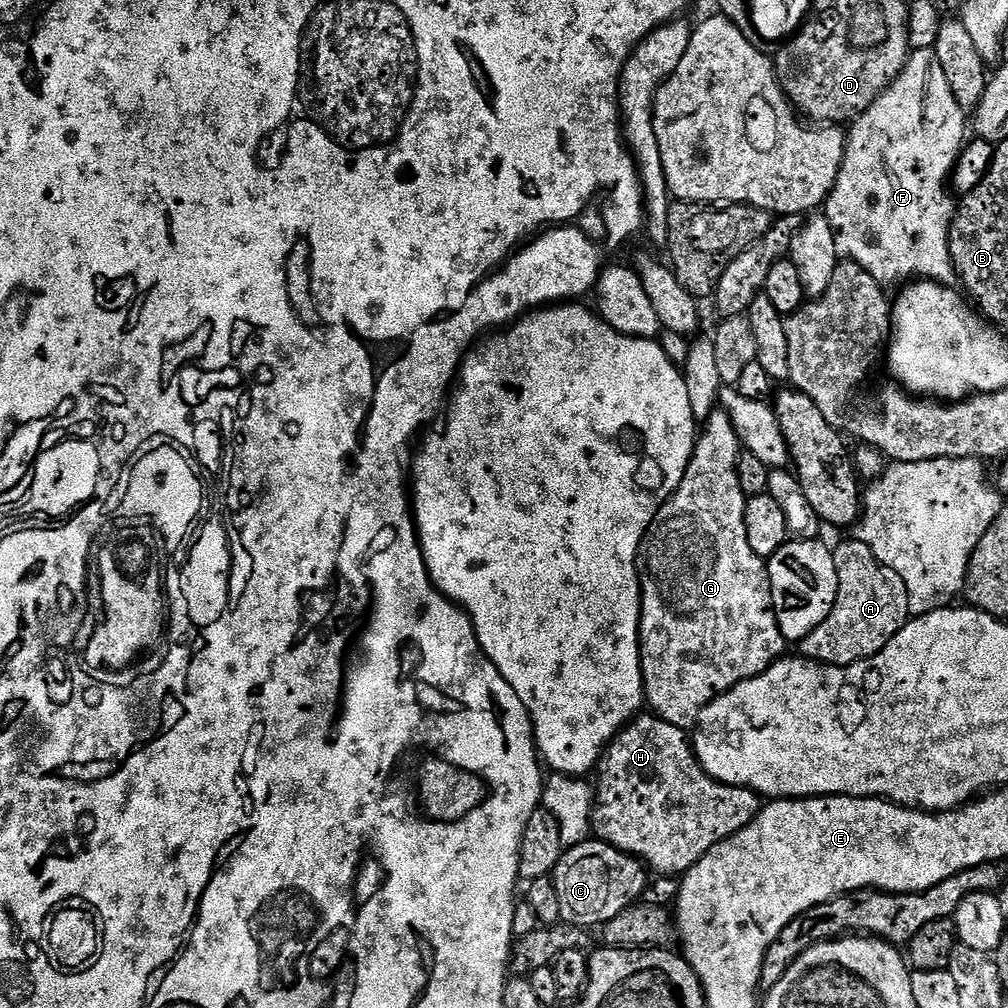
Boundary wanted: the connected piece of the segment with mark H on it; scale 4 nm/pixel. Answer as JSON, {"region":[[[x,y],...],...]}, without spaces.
{"region":[[[637,715],[616,733],[595,769],[592,832],[619,852],[628,852],[644,861],[653,873],[683,874],[719,840],[725,840],[739,828],[745,828],[759,814],[762,800],[748,788],[731,788],[706,775],[696,761],[689,733],[685,729],[661,716],[644,715]]]}

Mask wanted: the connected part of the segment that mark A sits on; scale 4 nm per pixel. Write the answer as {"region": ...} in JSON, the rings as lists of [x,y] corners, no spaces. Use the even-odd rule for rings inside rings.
{"region":[[[852,538],[852,540],[846,541],[845,544],[835,545],[835,547],[832,548],[832,562],[834,564],[834,570],[836,571],[836,597],[834,598],[834,604],[827,618],[825,618],[807,638],[799,641],[799,655],[805,660],[816,660],[820,664],[833,664],[835,668],[848,668],[849,665],[856,663],[856,661],[861,658],[870,657],[881,652],[890,642],[890,638],[894,638],[894,634],[898,634],[898,630],[908,623],[910,619],[910,609],[908,607],[908,597],[899,578],[894,574],[894,570],[882,566],[882,562],[878,562],[874,558],[874,554],[860,539]]]}

